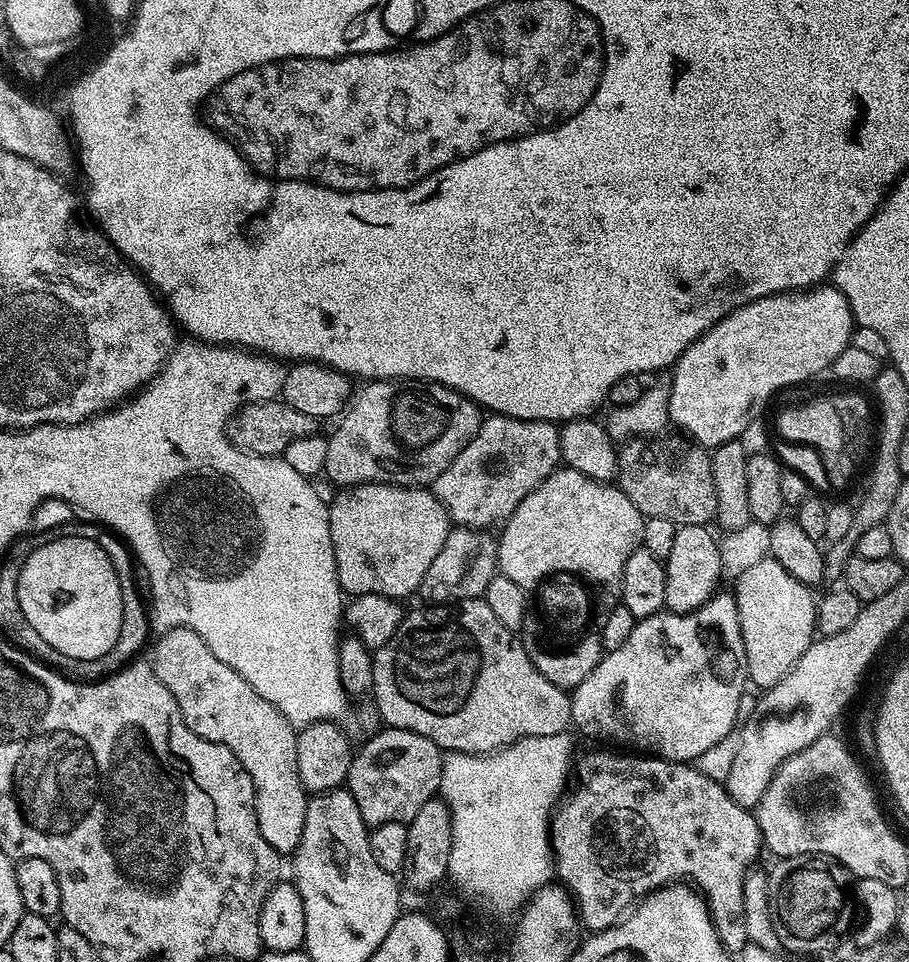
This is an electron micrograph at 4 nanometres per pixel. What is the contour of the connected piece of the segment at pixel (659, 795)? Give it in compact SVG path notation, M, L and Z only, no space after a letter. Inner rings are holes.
M588 752L574 764L574 787L565 791L561 801L556 805L550 821L550 839L552 841L552 859L554 861L554 876L568 891L572 903L576 905L576 915L583 927L589 933L600 932L604 928L611 928L639 901L656 891L665 888L668 884L687 882L695 886L700 895L704 897L712 914L712 922L720 940L725 946L743 945L746 937L742 927L744 915L742 914L742 882L744 874L757 863L756 855L762 852L760 827L755 815L749 809L738 806L734 798L724 789L723 783L710 778L699 767L688 762L675 760L661 760L658 756L647 754L628 754L632 756L619 756L616 752Z

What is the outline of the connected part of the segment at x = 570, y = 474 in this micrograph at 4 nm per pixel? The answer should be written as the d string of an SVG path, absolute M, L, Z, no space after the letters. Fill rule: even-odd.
M561 466L534 491L526 494L526 498L522 498L520 505L503 525L504 533L498 536L499 571L526 590L532 590L536 583L539 585L555 577L552 576L555 572L589 576L601 588L598 600L619 601L622 570L626 566L626 558L630 558L633 550L641 547L640 535L645 519L638 506L634 506L634 502L630 502L630 498L626 498L624 491L615 483L586 478L586 474L578 474L578 470Z

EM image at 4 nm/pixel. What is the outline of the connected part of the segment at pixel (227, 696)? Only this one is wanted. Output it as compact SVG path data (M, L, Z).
M172 628L159 639L154 667L162 686L174 694L186 726L190 726L194 734L218 742L236 755L254 782L256 817L262 838L266 838L276 852L295 853L310 799L298 774L297 729L279 708L258 694L254 684L246 682L242 674L218 659L197 632Z

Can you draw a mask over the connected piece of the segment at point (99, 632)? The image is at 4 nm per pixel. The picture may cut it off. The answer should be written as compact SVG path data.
M61 535L57 540L46 542L46 546L38 546L22 566L22 574L18 578L18 602L22 606L22 614L26 614L26 622L30 622L30 626L34 626L34 630L38 630L38 634L42 634L42 638L46 638L46 642L58 650L58 654L66 654L66 658L102 658L102 654L109 652L120 640L120 576L104 547L95 540Z

